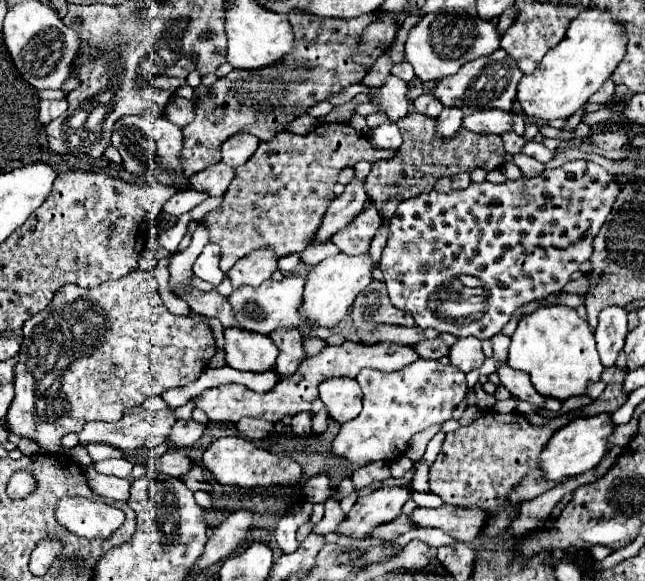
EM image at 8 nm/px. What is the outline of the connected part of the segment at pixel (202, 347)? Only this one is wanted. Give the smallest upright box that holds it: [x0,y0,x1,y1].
[6,270,216,454]

